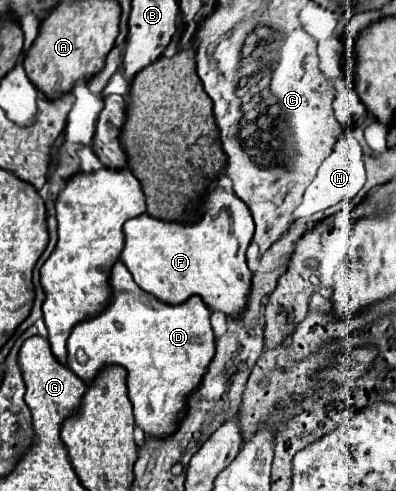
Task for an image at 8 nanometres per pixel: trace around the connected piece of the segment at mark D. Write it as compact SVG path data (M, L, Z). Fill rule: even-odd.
M117 261L113 265L109 285L111 297L103 311L97 313L93 319L79 321L73 327L67 341L67 365L85 383L89 383L103 365L123 365L127 369L129 399L135 409L137 425L145 431L145 435L169 435L169 431L173 431L173 419L177 419L181 407L185 407L185 395L189 395L189 391L197 387L201 375L205 373L205 367L209 365L209 359L213 357L215 335L209 323L209 307L203 303L199 295L191 295L187 301L179 305L159 301L133 281L123 261ZM79 351L85 353L85 361L79 361Z

